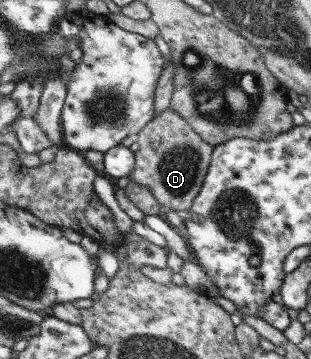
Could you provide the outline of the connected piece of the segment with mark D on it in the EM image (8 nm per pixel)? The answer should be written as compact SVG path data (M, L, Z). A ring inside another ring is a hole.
M173 109L163 112L145 126L138 134L137 142L139 150L135 152L136 168L133 174L129 176L131 181L149 187L157 200L170 210L175 210L180 215L191 211L195 198L199 196L201 187L204 186L209 168L212 165L215 146L207 142L197 130L193 130L193 126Z

